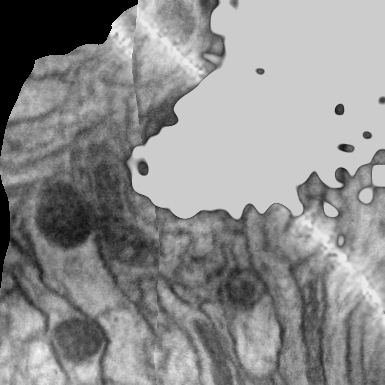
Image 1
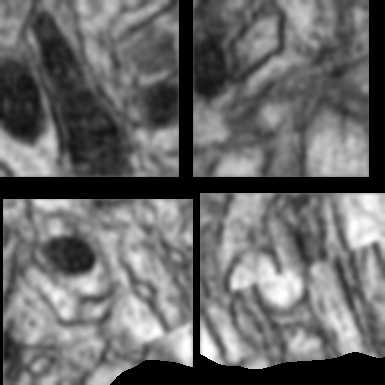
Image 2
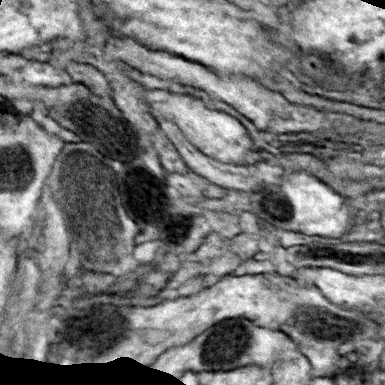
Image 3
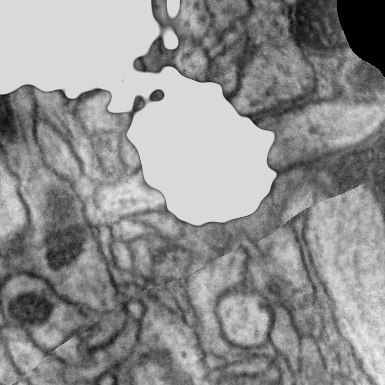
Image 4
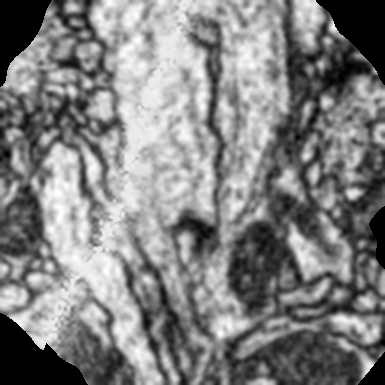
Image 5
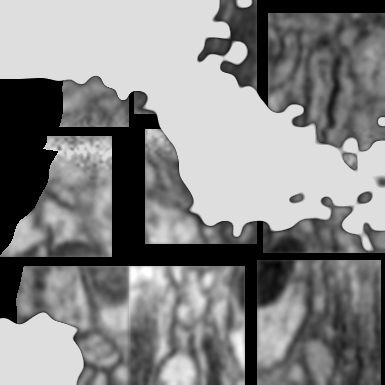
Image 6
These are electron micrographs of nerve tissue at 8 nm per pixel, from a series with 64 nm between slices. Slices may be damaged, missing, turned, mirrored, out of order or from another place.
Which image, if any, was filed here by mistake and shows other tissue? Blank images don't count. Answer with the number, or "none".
5

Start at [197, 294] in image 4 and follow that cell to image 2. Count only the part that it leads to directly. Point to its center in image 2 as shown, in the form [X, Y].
[238, 172]

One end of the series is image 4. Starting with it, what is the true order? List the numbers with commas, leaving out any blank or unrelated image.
4, 2, 1, 3, 6

